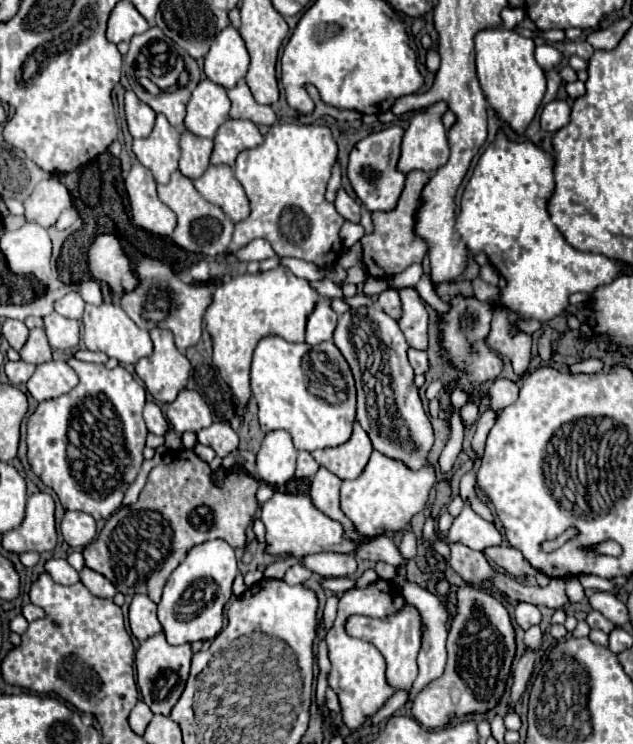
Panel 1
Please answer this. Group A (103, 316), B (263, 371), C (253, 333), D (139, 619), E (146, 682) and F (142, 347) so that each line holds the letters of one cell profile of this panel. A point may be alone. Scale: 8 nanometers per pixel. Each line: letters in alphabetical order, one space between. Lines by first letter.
A F
B
C
D
E

